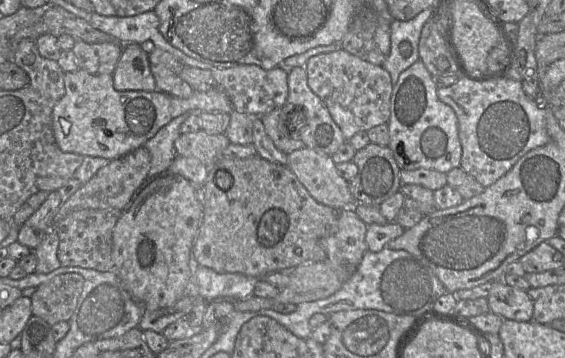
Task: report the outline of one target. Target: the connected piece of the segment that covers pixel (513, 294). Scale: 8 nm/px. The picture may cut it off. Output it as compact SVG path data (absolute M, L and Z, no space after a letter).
M494 281L487 296L490 312L520 322L531 321L533 302L526 291L511 287L505 282Z

